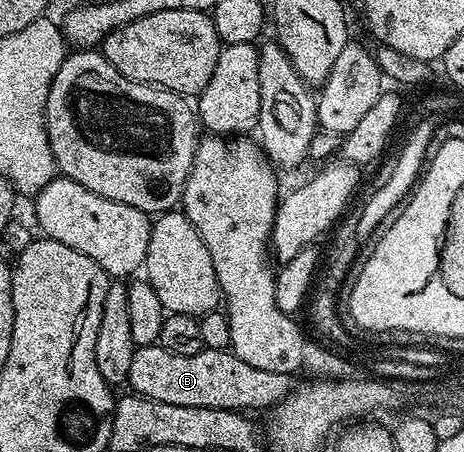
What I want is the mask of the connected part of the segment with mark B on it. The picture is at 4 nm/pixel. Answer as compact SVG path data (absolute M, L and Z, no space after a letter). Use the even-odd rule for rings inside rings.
M158 343L134 348L127 385L138 397L175 403L175 407L268 411L294 389L293 380L287 373L251 367L251 363L243 363L229 349L203 348L199 355L175 355Z

